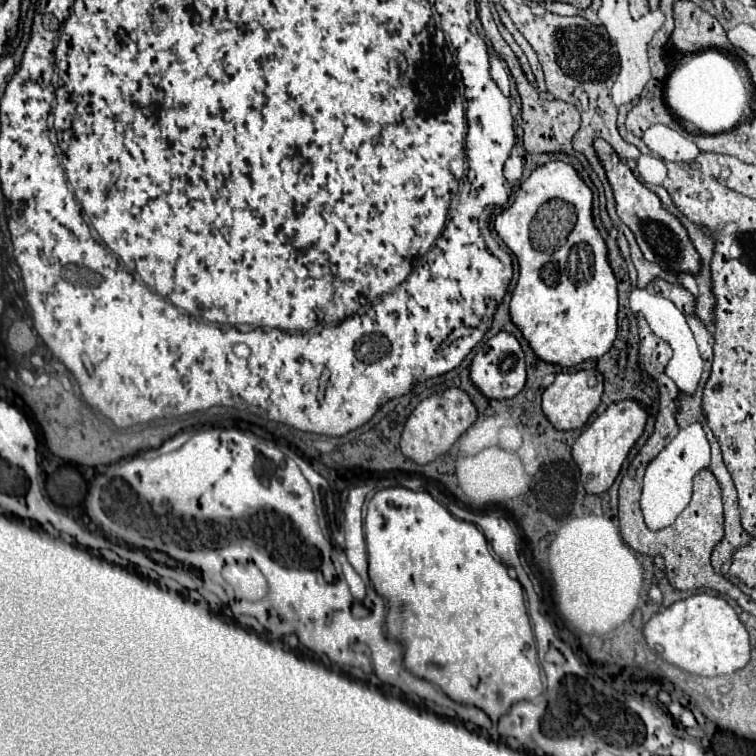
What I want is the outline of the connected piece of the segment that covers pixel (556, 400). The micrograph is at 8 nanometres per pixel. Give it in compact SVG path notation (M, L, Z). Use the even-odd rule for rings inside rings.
M579 370L579 372L559 372L551 386L543 392L541 408L547 420L557 430L579 430L587 424L589 416L597 410L603 394L603 376L597 370Z

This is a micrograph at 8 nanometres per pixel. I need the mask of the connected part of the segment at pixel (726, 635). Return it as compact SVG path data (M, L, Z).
M711 594L689 596L653 614L643 626L643 636L647 646L655 650L659 658L695 676L721 676L737 672L751 656L749 634L739 616L723 598Z

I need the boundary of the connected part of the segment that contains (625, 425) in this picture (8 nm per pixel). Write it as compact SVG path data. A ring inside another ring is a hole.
M623 400L611 404L601 416L595 418L595 422L591 422L581 432L581 436L573 444L571 454L579 466L581 484L585 486L587 494L601 494L615 482L623 460L627 458L629 450L633 448L633 444L637 442L637 438L645 428L645 420L647 420L647 412L637 402Z

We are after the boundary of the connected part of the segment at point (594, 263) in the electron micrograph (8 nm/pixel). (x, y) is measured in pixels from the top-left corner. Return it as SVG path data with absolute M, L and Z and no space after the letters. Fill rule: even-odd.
M555 160L555 162L549 162L549 164L543 164L543 166L535 168L533 174L531 174L531 176L521 184L521 188L517 190L515 202L513 202L509 208L505 208L505 210L495 218L495 232L497 232L497 236L507 244L507 248L515 254L515 258L517 258L517 262L519 262L519 280L517 280L517 284L515 284L515 290L513 290L513 296L511 296L511 304L509 304L511 322L521 330L523 338L529 342L533 354L535 354L539 360L549 362L549 364L567 366L567 368L569 368L569 366L577 366L577 364L581 364L581 362L585 362L585 360L601 358L605 352L609 352L609 348L613 346L615 336L617 336L617 280L615 280L613 270L611 270L609 260L607 260L605 242L603 242L603 238L599 236L599 232L597 232L597 228L595 228L595 224L593 224L591 204L593 204L593 194L591 194L589 186L577 176L577 172L575 172L569 164ZM551 200L553 200L553 202L559 200L559 206L553 208L553 218L539 218L539 228L537 228L537 250L535 250L533 244L531 244L531 222L533 222L533 218L537 216L539 208L541 208L543 204L551 202Z

